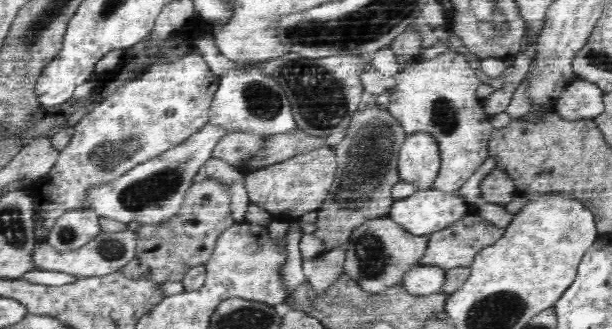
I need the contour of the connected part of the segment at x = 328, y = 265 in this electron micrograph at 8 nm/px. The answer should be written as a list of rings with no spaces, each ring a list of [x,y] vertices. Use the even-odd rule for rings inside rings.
[[[338,247],[312,259],[303,259],[305,280],[313,284],[315,292],[322,293],[343,273],[346,248]]]

